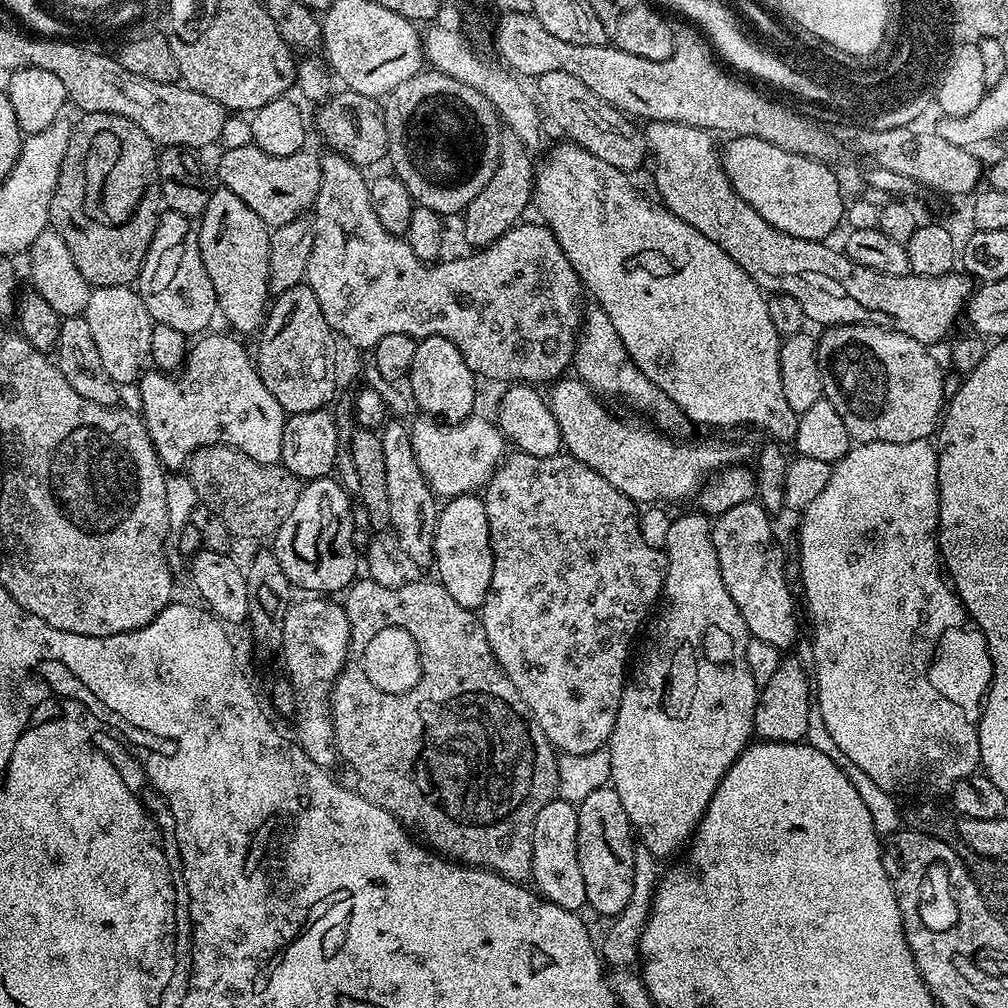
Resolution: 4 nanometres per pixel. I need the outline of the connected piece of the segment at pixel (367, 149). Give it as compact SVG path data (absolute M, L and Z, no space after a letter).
M340 90L329 96L317 108L320 109L316 112L316 128L331 151L345 156L357 166L376 164L387 157L386 118L381 101L377 97Z

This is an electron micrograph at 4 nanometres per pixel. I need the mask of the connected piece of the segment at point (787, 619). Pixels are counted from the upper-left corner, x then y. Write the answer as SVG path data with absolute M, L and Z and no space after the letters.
M747 500L738 506L730 506L721 516L715 517L712 524L712 541L718 554L718 570L722 570L722 582L730 590L730 598L746 622L748 635L762 643L769 643L779 650L785 650L796 640L796 604L792 601L793 590L784 573L783 550L771 533L770 514L756 500Z

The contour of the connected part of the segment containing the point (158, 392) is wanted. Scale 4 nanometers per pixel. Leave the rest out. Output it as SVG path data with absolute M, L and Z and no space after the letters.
M212 334L201 335L197 339L201 340L191 345L181 371L169 374L159 370L148 370L138 381L138 412L150 434L150 442L158 454L160 463L168 470L183 469L192 453L211 444L225 444L228 448L236 448L242 454L254 458L254 462L259 464L277 463L282 454L282 430L286 413L282 406L278 406L274 394L266 390L249 349L247 352L236 341L239 339L235 335L208 335Z

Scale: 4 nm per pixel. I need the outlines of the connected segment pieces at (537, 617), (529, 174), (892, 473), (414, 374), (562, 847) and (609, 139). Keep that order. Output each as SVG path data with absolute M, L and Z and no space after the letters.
M509 451L500 461L495 474L488 480L482 492L482 499L486 506L486 522L494 562L490 590L486 594L484 604L478 609L480 621L486 630L486 642L490 642L490 650L500 663L500 669L508 675L510 682L514 682L518 694L532 711L538 726L542 726L553 748L564 754L579 756L601 751L607 745L610 734L614 730L614 722L618 718L618 706L622 702L626 683L626 669L630 664L628 647L631 646L632 639L635 638L636 631L639 630L640 623L647 616L648 610L655 600L657 603L663 593L668 558L657 545L655 548L644 537L644 532L640 529L640 520L636 517L637 505L630 498L626 498L626 494L610 486L610 482L606 482L602 474L590 470L590 466L578 462L567 454L534 458L534 454Z
M506 127L500 129L498 142L498 166L494 170L494 178L486 182L486 190L474 198L462 213L464 219L464 240L473 244L473 249L488 247L502 234L506 234L521 223L523 214L534 200L534 160L530 157L530 149L525 146L514 130Z
M915 440L914 442L870 442L869 444L856 444L849 448L848 453L832 465L832 473L830 474L830 482L826 482L826 490L822 490L822 494L818 494L818 498L814 498L814 502L810 502L808 508L803 509L801 524L799 528L799 539L801 548L801 574L799 587L804 587L804 600L808 603L808 612L812 615L812 664L814 669L814 704L822 710L822 722L826 722L826 730L830 730L830 738L834 738L834 743L842 749L842 754L846 754L846 758L850 758L850 762L854 762L854 766L858 766L870 778L874 778L874 782L878 782L878 786L882 786L882 790L893 794L900 794L903 790L906 795L912 796L908 798L940 798L943 794L951 793L952 788L962 778L973 775L980 768L980 743L978 742L978 728L980 726L980 713L982 705L987 697L989 687L992 683L992 659L988 653L988 647L984 641L984 636L979 628L972 623L972 619L968 616L964 604L956 596L956 589L952 587L940 559L940 541L938 539L938 529L940 527L940 487L938 486L938 458L936 457L938 448L935 443L928 440Z
M426 336L417 343L414 350L412 370L406 377L406 384L412 387L412 400L420 407L423 415L439 418L450 424L459 424L477 411L476 383L478 377L466 366L466 358L450 342L450 338Z
M555 799L546 802L534 818L532 834L531 883L544 899L562 906L562 910L574 913L581 911L588 903L586 882L582 882L582 870L578 866L578 814L577 805L569 800Z
M550 70L550 74L539 76L535 84L537 90L540 91L538 100L546 113L547 119L549 116L568 135L565 137L571 143L578 144L590 154L594 154L594 158L602 158L602 162L610 162L610 166L614 166L625 174L632 174L632 171L643 160L645 163L646 152L642 147L641 133L638 131L638 128L636 132L635 126L632 125L635 123L625 113L620 112L617 108L610 107L606 102L602 102L602 98L598 98L598 94L594 94L594 90L589 90L587 86L582 86L582 82L578 82L578 78L574 78L570 74L562 74L558 70Z

